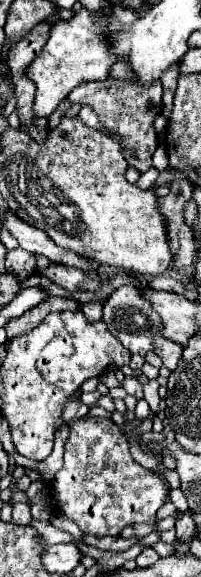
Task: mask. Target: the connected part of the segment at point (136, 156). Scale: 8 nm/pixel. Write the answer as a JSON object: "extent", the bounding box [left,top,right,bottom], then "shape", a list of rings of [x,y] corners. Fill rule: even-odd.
{"extent":[70,79,162,173],"shape":[[[106,79],[106,81],[92,81],[78,85],[70,95],[70,103],[80,103],[88,105],[94,109],[98,115],[100,123],[108,133],[116,133],[122,139],[122,155],[128,161],[130,167],[136,167],[140,173],[148,171],[152,167],[152,153],[158,147],[158,137],[154,129],[154,119],[162,111],[162,85],[156,81],[148,89],[136,83],[134,79],[130,81],[116,81],[116,79]]]}

